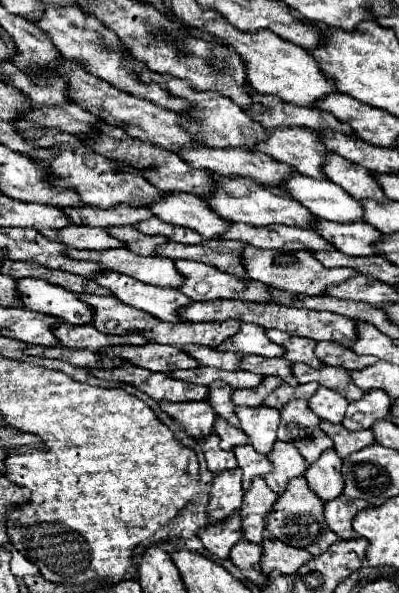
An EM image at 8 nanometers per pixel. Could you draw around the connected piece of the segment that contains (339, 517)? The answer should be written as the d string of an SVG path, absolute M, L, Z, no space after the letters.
M345 495L327 501L325 503L325 521L331 527L331 531L335 531L339 535L339 539L355 539L355 531L351 527L355 515L359 511L365 511L369 505L361 499L347 499Z

